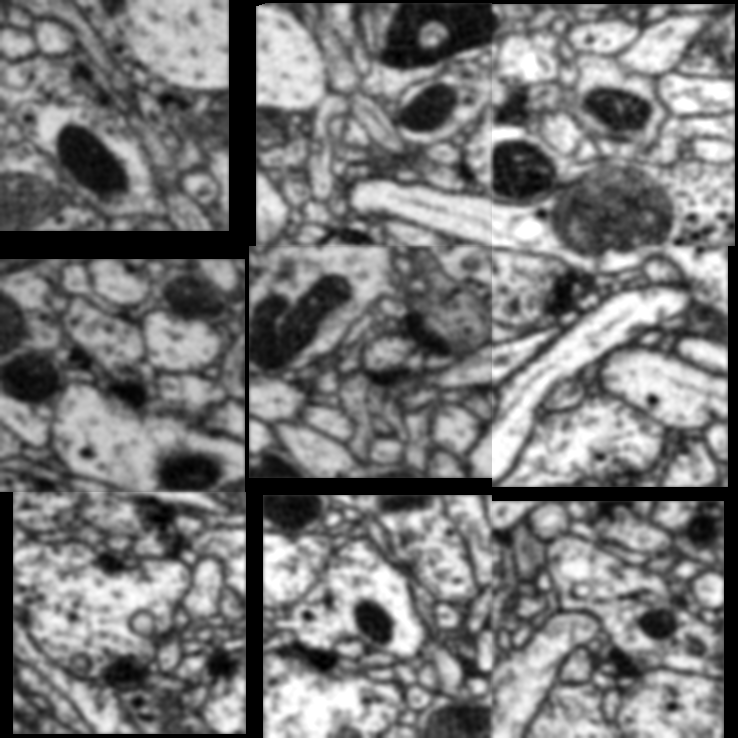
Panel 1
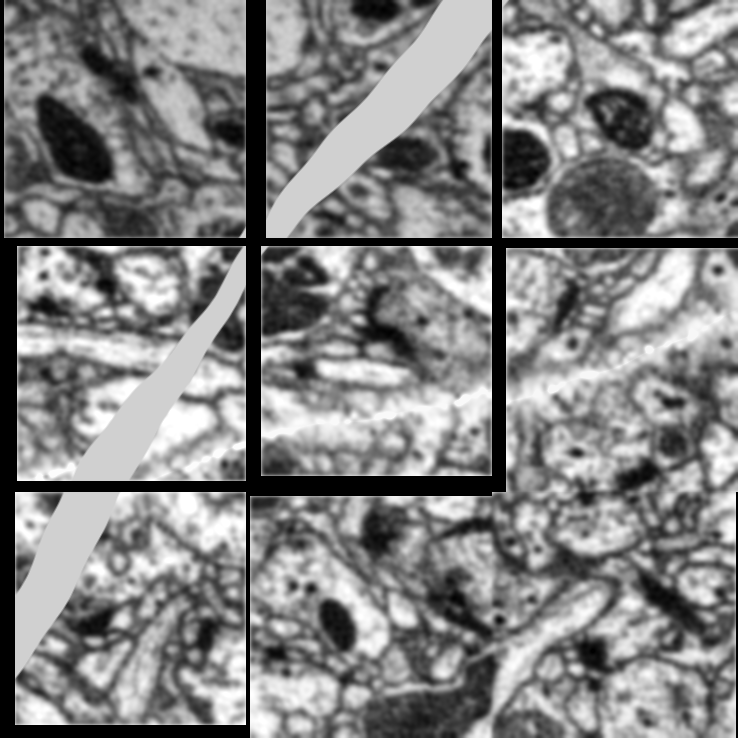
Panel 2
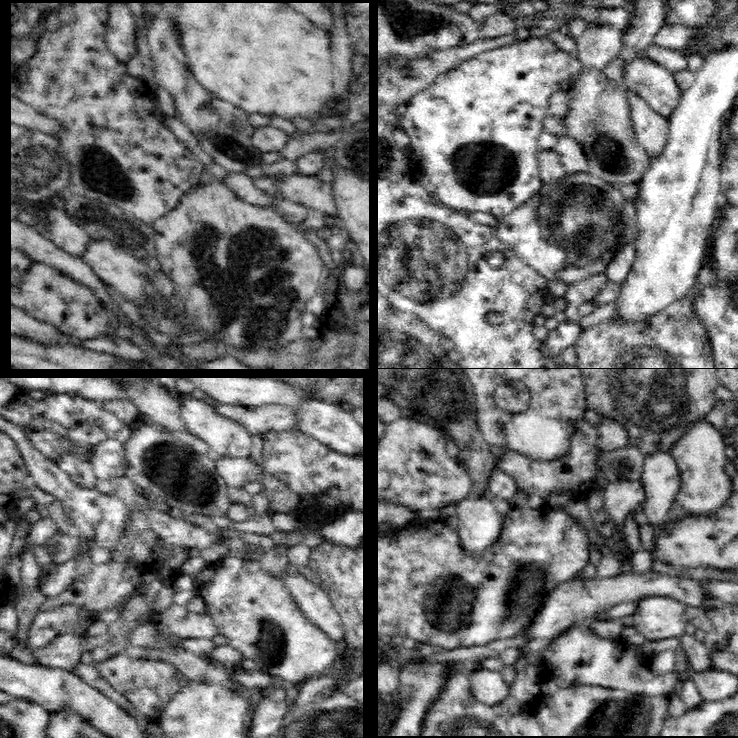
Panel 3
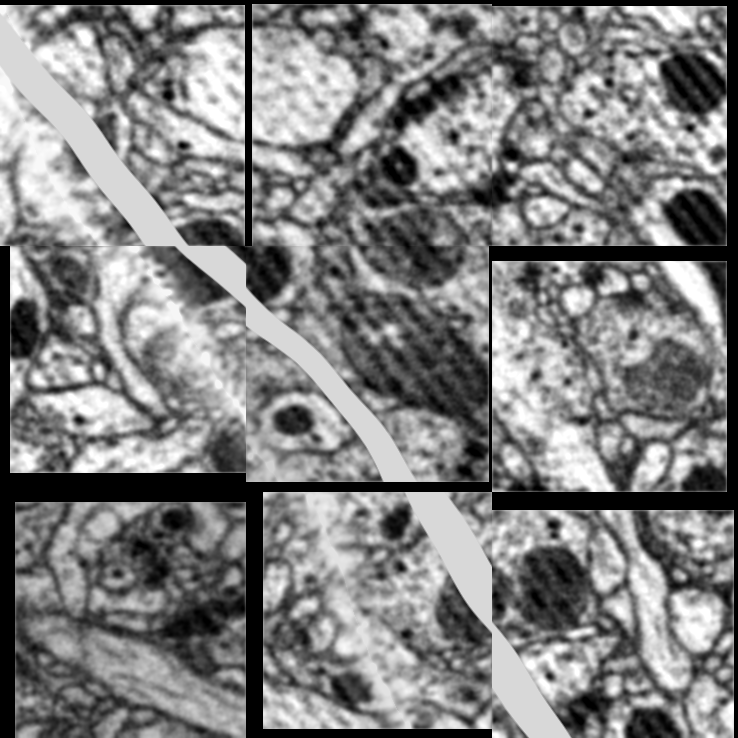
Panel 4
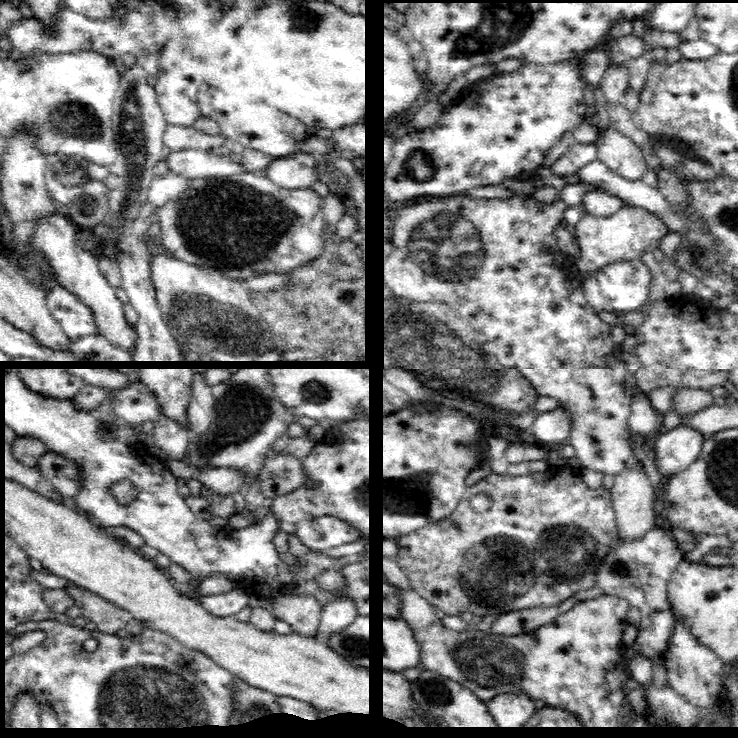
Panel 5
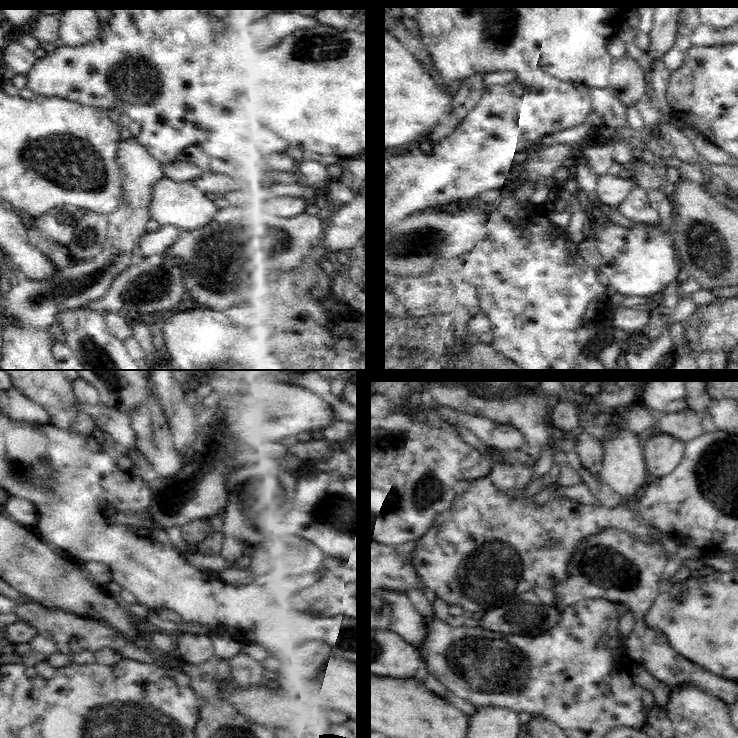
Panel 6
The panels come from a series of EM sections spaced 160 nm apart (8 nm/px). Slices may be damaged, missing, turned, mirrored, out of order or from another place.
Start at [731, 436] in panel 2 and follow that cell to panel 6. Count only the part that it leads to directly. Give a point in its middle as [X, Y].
[663, 454]

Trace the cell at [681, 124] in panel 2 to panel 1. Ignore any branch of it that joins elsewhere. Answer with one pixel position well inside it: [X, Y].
[713, 151]

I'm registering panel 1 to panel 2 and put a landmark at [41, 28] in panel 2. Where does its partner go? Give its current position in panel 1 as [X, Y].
[70, 66]

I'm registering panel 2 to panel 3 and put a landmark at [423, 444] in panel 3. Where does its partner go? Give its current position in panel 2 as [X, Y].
[482, 421]

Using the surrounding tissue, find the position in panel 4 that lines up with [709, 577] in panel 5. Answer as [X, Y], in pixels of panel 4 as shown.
[688, 602]

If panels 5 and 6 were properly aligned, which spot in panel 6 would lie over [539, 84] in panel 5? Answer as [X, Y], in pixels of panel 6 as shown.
[544, 65]

